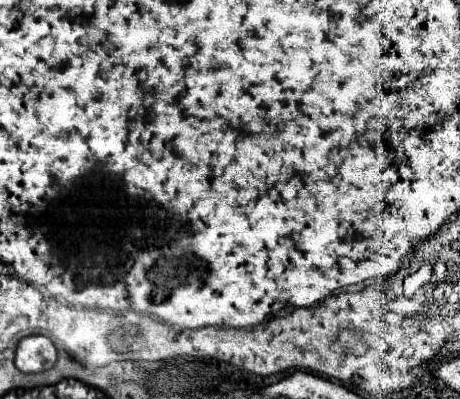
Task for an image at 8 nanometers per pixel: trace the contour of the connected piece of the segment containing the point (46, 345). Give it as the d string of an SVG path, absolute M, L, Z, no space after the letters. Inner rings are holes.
M33 335L25 337L17 345L15 355L15 367L21 373L41 373L55 365L57 361L57 349L49 337Z

